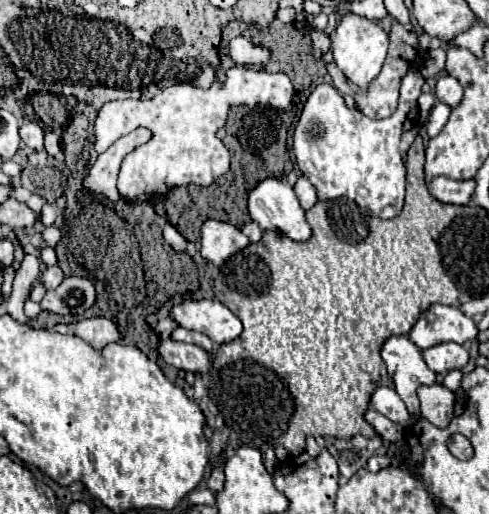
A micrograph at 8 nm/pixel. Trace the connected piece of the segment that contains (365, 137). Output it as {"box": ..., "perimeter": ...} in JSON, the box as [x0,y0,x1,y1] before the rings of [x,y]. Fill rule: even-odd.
{"box":[292,70,424,218],"perimeter":[[[408,70],[400,82],[398,108],[384,120],[372,120],[358,108],[348,108],[332,84],[322,82],[310,92],[294,128],[292,148],[298,168],[316,188],[318,200],[346,196],[378,218],[394,218],[400,214],[404,206],[406,168],[398,144],[402,134],[418,120],[416,100],[422,84],[424,76],[418,70]],[[384,208],[392,208],[394,212],[384,212]]]}

